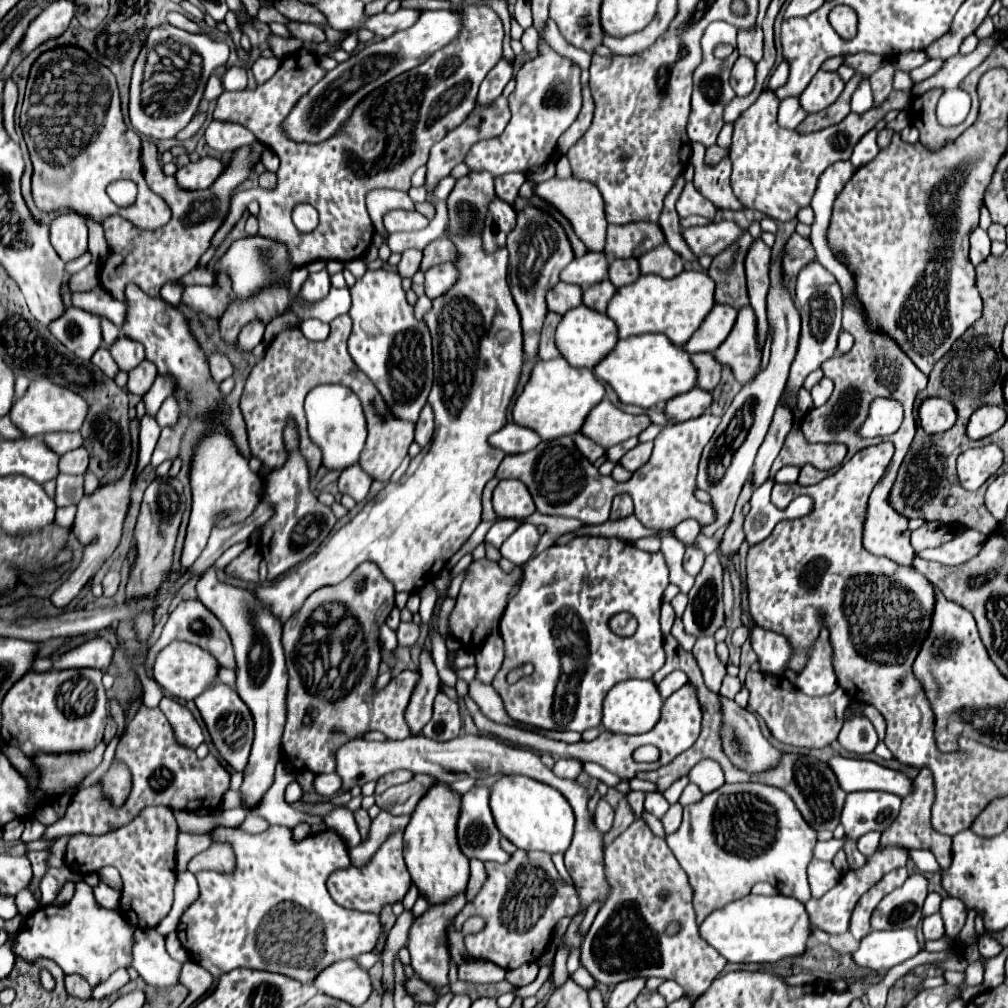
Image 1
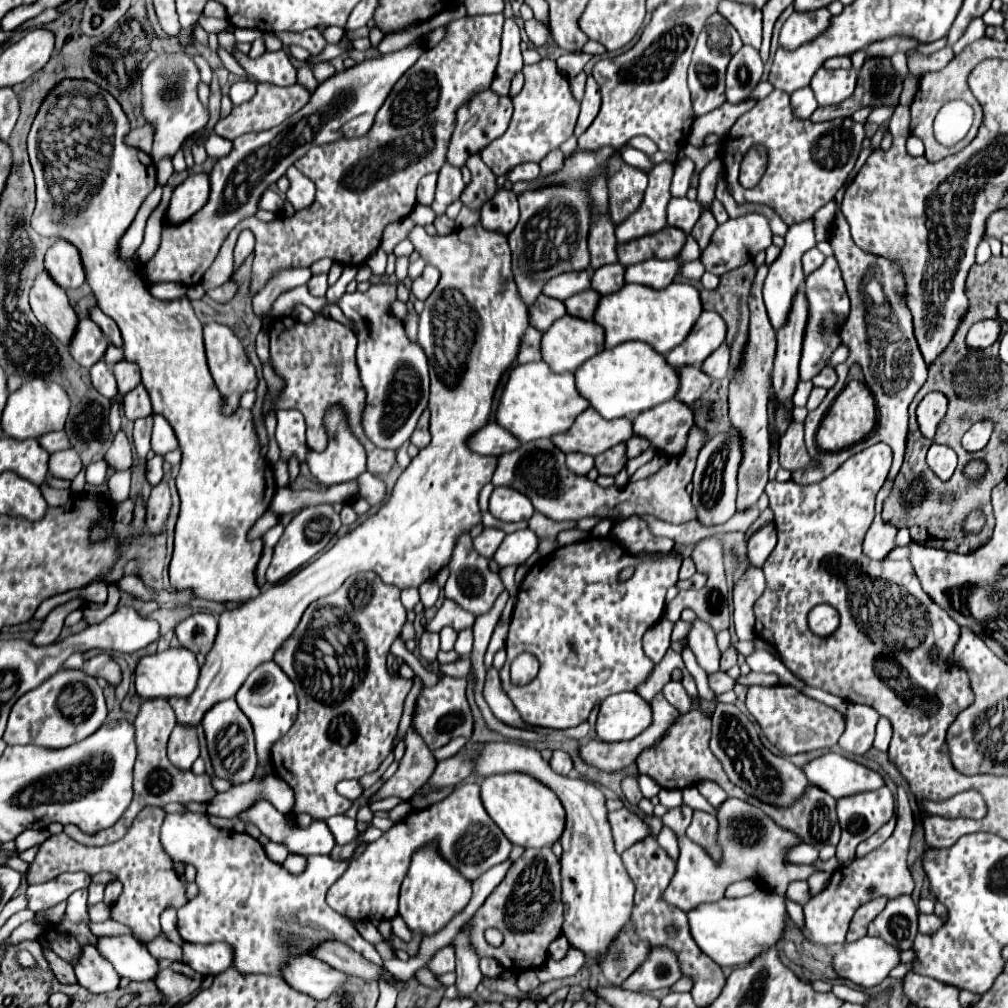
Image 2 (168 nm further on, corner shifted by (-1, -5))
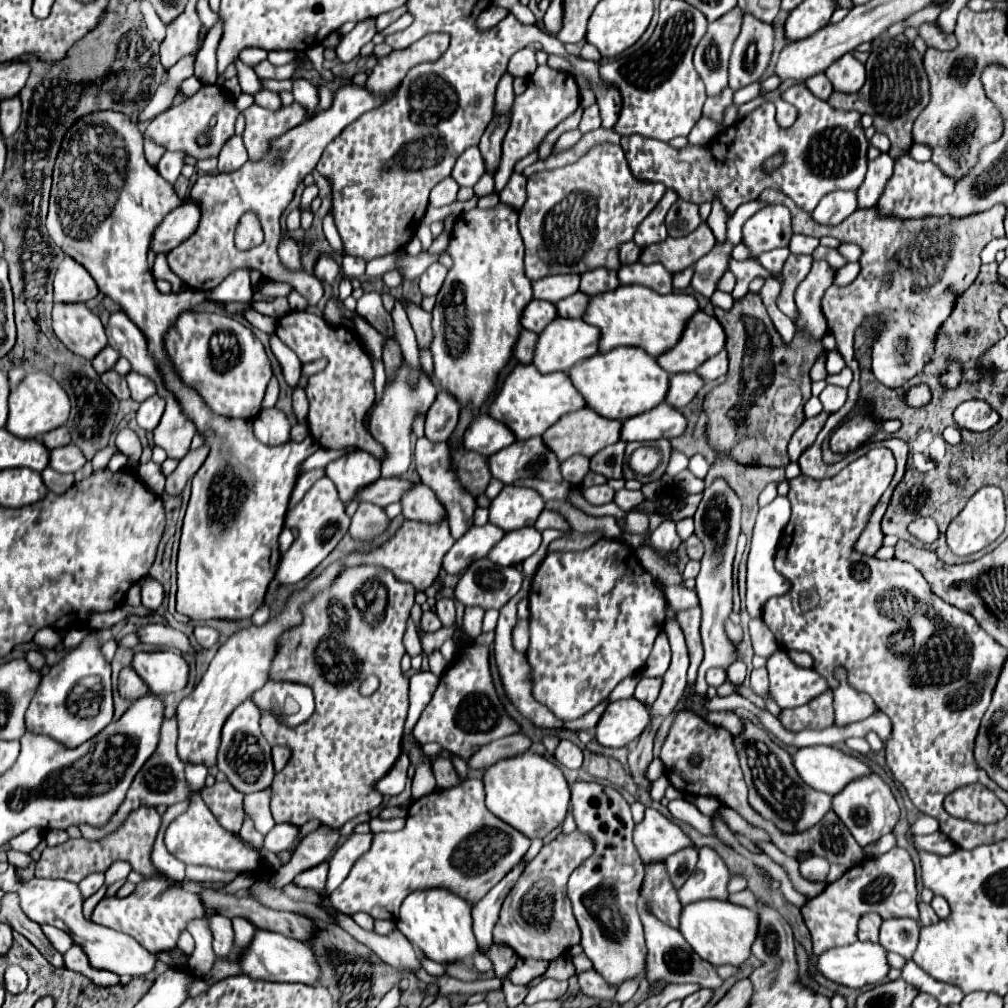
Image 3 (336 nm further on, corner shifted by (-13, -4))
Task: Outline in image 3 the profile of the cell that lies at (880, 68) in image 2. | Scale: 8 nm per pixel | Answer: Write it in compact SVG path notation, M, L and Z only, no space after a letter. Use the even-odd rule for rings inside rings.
M905 34L883 40L877 48L871 50L867 60L867 82L857 94L833 92L827 100L831 106L841 110L857 110L861 114L875 116L875 130L883 132L891 140L889 156L897 160L905 150L911 148L911 128L921 110L929 104L929 78L923 68L923 58L915 50L913 42Z

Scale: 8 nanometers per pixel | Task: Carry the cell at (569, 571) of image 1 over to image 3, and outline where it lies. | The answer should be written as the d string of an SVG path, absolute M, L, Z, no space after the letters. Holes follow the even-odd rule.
M601 538L577 554L549 552L535 572L529 590L531 642L527 656L533 668L533 696L561 720L573 720L593 710L623 678L641 672L663 628L665 604L663 590L643 570L635 558L635 550L623 540Z

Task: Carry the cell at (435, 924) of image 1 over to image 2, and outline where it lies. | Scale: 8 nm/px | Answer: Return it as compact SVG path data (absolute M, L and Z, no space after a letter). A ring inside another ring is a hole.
M447 945L439 949L425 965L435 977L441 977L449 971L455 971L455 955L453 955L453 945Z

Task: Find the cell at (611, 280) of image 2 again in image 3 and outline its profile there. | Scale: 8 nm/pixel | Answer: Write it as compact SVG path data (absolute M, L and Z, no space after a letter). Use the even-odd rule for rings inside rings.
M595 268L595 270L587 270L581 274L581 286L579 290L595 296L607 290L615 290L619 286L617 280L617 272L615 270L607 270L607 268Z

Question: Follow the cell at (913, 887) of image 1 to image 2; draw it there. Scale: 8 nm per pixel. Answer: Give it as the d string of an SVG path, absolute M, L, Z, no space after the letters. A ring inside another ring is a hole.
M899 895L891 899L887 907L869 923L869 935L881 937L889 945L899 949L911 949L917 937L919 907L911 895Z

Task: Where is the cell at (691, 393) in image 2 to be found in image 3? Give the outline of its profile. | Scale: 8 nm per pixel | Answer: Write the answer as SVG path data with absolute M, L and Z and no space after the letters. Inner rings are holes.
M673 374L669 380L669 394L665 396L665 402L681 410L693 400L693 396L701 386L703 386L703 380L697 378L697 374Z

